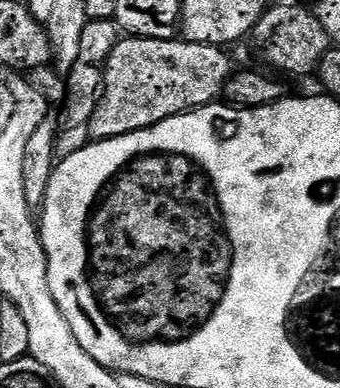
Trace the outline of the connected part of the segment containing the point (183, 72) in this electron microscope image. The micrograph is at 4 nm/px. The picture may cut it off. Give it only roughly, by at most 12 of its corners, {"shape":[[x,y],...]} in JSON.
{"shape":[[121,39],[88,123],[118,138],[221,99],[223,47]]}

